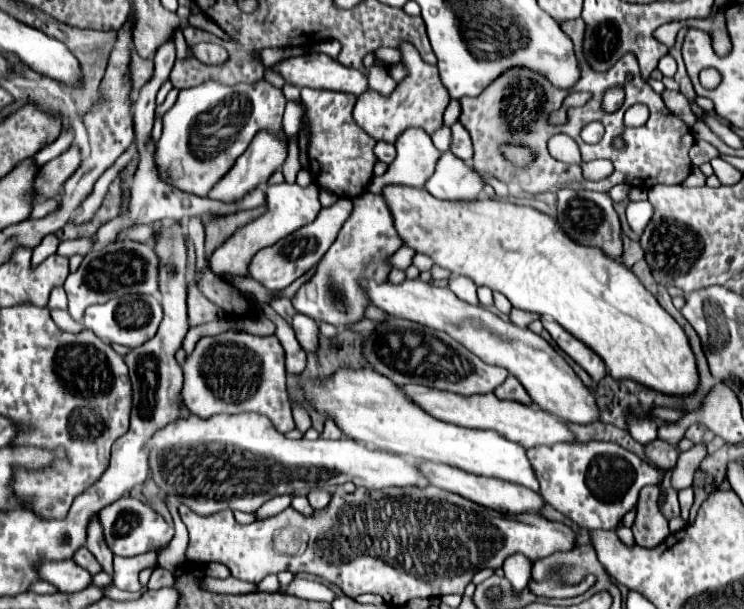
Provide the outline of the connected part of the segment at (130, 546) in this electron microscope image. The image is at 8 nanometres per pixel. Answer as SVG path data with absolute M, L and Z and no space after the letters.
M121 497L113 501L113 505L101 509L99 515L105 529L107 545L113 549L115 555L121 557L135 557L147 551L155 551L173 539L173 525L169 525L157 511L153 511L149 505L135 497Z

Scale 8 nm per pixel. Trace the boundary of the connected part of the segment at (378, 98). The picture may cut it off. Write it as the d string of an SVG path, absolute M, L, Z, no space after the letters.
M401 41L397 49L401 51L401 63L407 69L407 77L401 83L397 83L391 95L381 95L375 89L367 89L357 99L357 105L353 109L357 125L361 125L373 139L389 143L395 143L397 137L409 127L421 127L429 135L435 133L439 127L443 127L443 113L451 101L445 85L441 85L435 65L425 63L419 51L409 41Z

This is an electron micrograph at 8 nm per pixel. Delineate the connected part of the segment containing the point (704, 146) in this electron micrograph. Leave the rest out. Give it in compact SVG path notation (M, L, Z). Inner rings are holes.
M695 141L695 145L693 145L691 151L689 151L689 157L691 157L693 165L699 167L699 165L709 163L711 159L719 157L719 151L717 151L713 145L709 145L707 141Z

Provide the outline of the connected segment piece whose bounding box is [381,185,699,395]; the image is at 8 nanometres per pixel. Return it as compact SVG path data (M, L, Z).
M385 185L381 195L389 205L399 237L409 247L417 253L429 255L439 267L449 269L453 275L469 277L477 287L485 285L503 293L513 307L557 321L605 361L613 379L635 379L651 389L671 395L687 395L697 387L699 377L695 357L689 347L689 339L677 321L623 263L605 257L605 253L597 247L575 243L561 233L555 219L533 207L521 207L497 199L441 201L425 189L409 189L407 185Z

